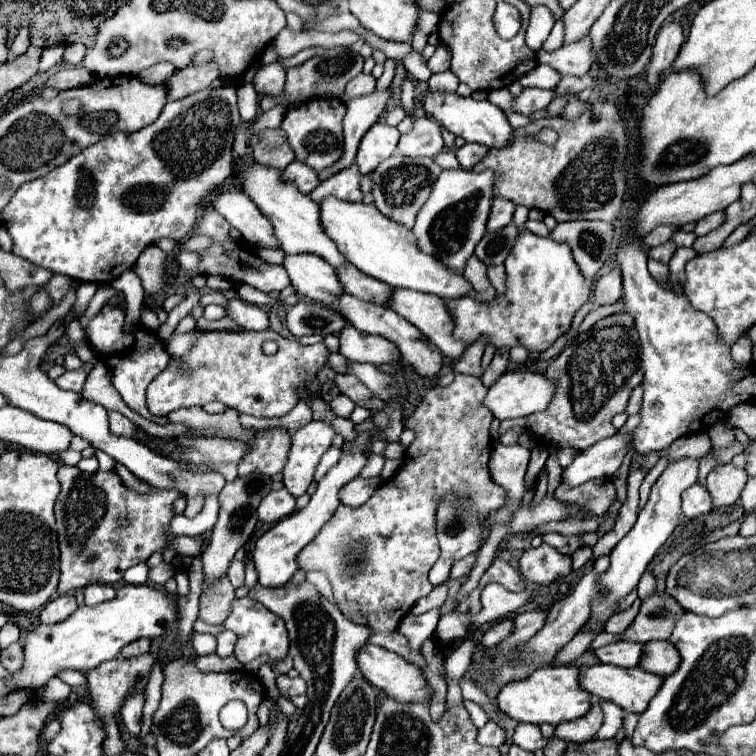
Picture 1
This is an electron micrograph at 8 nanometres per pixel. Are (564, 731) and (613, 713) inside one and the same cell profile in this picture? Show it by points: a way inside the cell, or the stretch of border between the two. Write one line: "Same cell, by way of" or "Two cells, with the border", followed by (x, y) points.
Two cells, with the border (596, 698), (604, 714), (604, 722), (603, 725), (600, 727), (596, 739)

